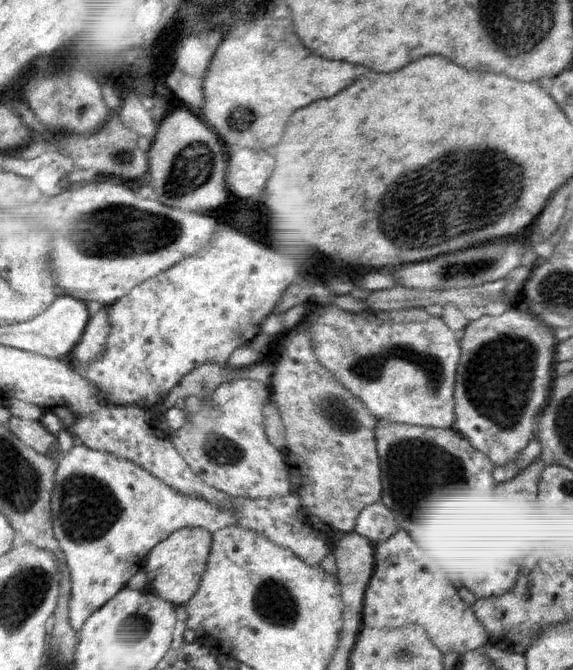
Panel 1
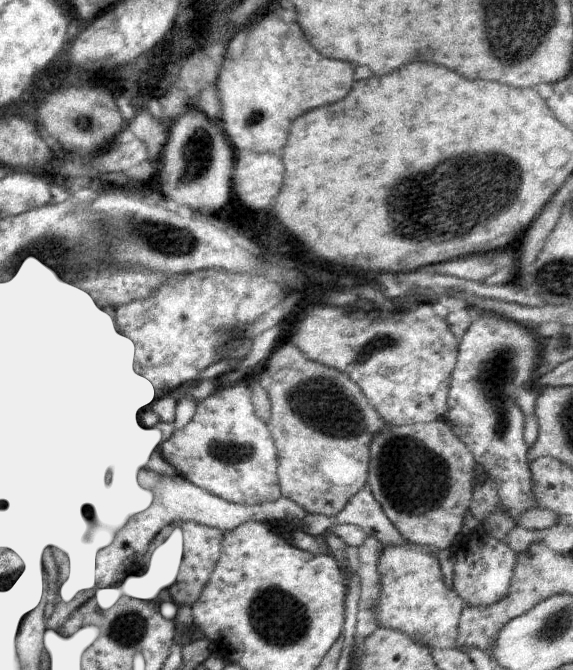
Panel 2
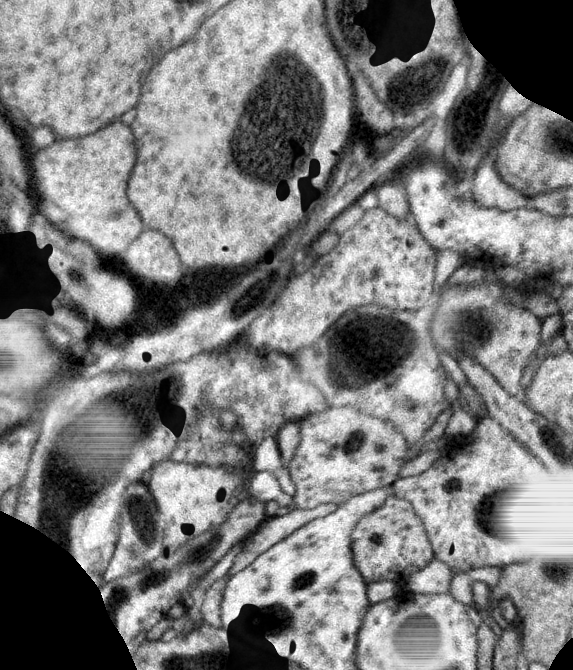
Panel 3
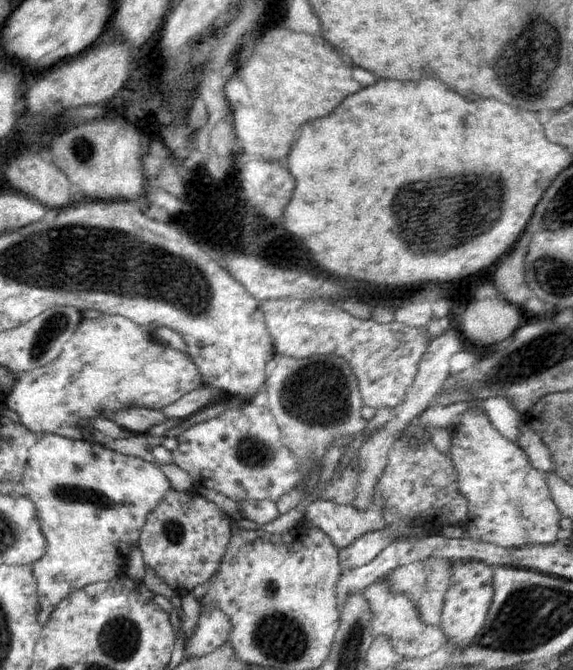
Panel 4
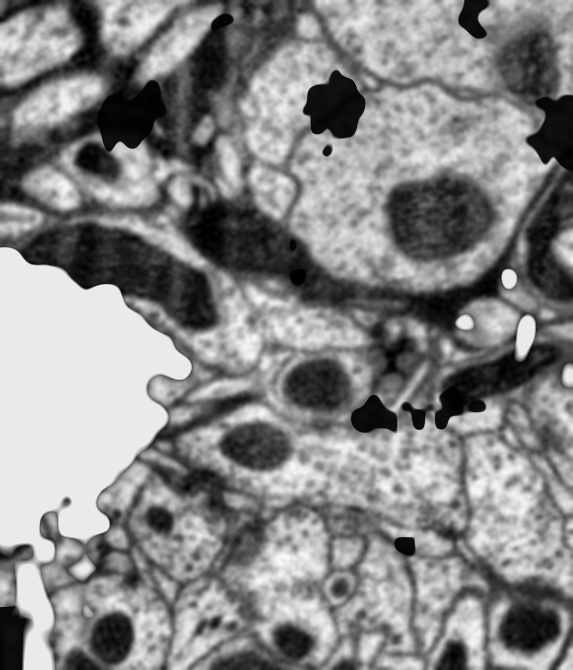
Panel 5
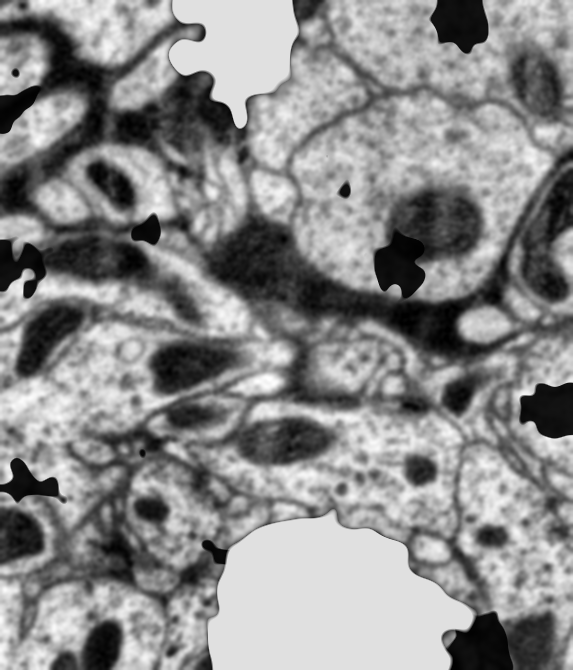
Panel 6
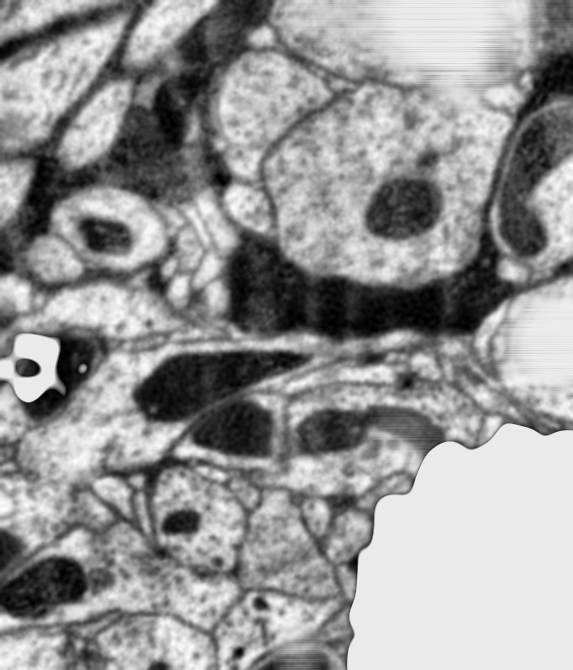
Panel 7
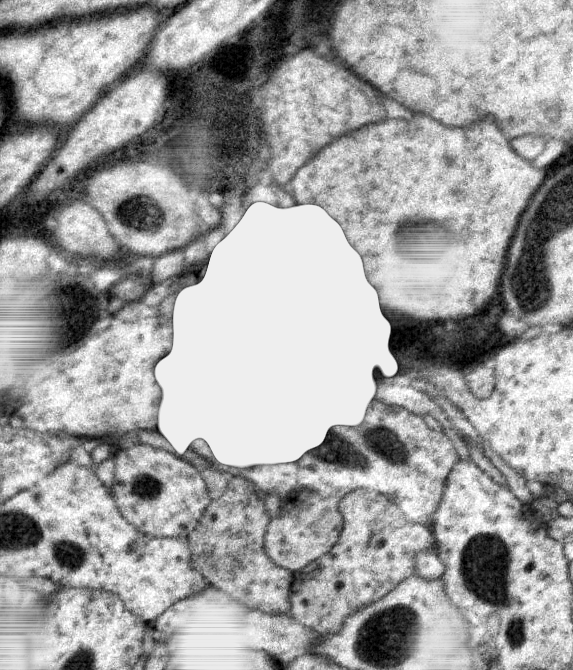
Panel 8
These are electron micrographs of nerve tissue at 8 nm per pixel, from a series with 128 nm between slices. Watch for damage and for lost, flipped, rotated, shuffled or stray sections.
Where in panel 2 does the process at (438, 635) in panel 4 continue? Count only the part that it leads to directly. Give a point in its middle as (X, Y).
(540, 573)

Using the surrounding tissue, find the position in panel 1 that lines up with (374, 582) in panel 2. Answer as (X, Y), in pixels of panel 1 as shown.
(375, 588)

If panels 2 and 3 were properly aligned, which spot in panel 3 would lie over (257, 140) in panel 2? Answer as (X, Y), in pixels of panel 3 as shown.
(118, 235)

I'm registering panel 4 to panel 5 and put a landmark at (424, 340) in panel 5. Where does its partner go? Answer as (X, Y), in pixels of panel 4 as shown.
(417, 340)

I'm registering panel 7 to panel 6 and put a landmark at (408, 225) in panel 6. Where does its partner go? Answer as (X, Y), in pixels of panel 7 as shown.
(385, 204)

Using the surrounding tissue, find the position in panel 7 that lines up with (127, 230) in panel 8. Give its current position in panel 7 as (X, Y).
(110, 262)

